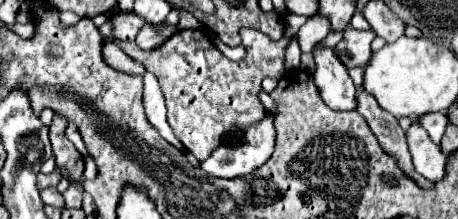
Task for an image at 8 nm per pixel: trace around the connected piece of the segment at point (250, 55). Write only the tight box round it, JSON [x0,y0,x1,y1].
[124,28,288,162]

